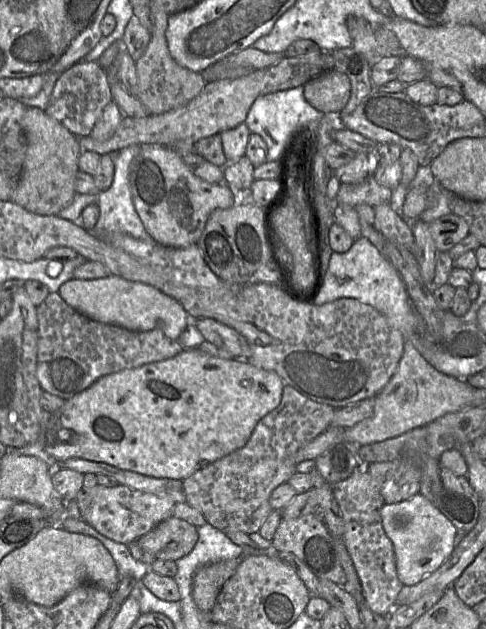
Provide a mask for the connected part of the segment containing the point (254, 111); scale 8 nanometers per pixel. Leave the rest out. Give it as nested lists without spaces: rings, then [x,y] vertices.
[[[303,86],[270,93],[258,97],[253,103],[245,124],[251,131],[260,135],[268,147],[268,161],[295,163],[300,160],[305,147],[318,138],[318,127],[326,116],[314,108],[304,97]]]

